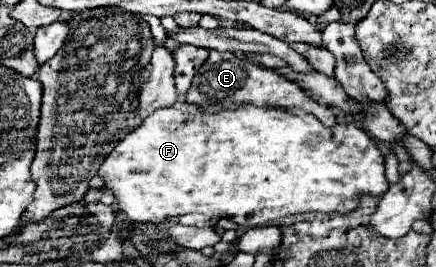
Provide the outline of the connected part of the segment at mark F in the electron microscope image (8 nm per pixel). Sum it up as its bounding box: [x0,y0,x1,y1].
[97,101,389,227]

